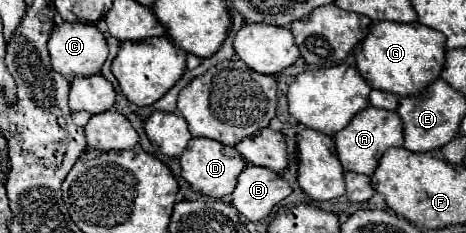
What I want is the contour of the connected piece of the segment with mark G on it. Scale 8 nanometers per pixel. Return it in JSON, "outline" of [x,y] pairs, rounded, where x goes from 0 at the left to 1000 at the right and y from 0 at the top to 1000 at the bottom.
{"outline":[[[809,90],[788,159],[758,210],[762,279],[800,382],[835,391],[856,416],[903,399],[929,339],[942,330],[955,279],[955,159],[903,99]]]}

